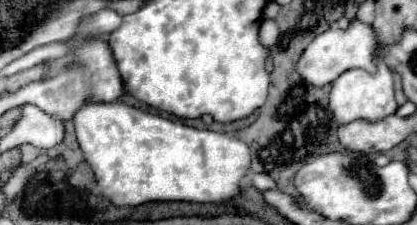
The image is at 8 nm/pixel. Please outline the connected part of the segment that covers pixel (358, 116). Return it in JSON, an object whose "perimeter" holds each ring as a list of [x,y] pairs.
{"perimeter":[[[378,60],[378,70],[374,74],[366,70],[348,70],[342,76],[338,76],[332,82],[330,90],[330,110],[334,120],[344,126],[354,120],[366,120],[366,122],[380,122],[386,116],[394,114],[398,108],[394,100],[394,88],[392,88],[392,72],[386,68],[382,60]]]}

